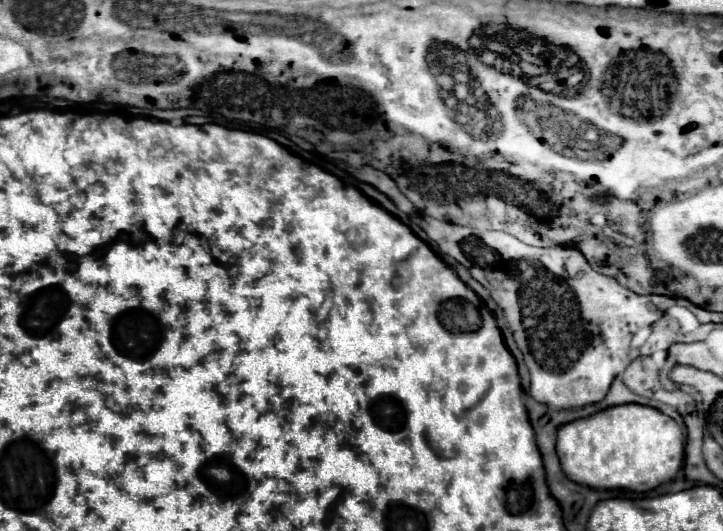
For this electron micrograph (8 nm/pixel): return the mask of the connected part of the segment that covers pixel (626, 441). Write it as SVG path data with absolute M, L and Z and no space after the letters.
M640 404L610 406L594 416L562 424L556 432L556 452L564 474L590 488L626 488L648 492L670 482L684 462L680 426L656 408Z

